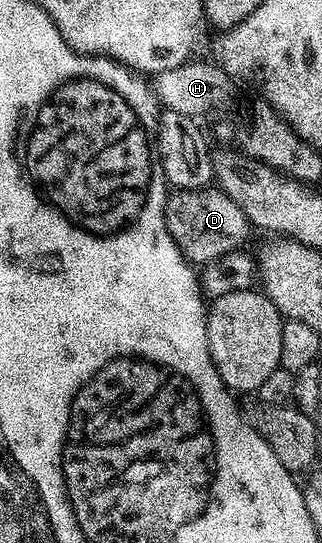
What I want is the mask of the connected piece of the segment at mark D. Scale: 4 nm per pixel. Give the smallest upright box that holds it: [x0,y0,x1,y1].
[163,188,249,264]

